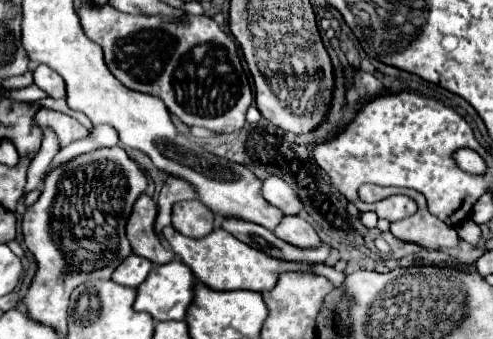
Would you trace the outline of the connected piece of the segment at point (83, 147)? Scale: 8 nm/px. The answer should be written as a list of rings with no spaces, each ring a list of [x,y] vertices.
[[[109,124],[93,126],[87,138],[75,140],[69,146],[61,148],[61,152],[51,162],[51,168],[59,166],[63,162],[69,162],[69,158],[75,158],[79,154],[91,152],[91,150],[97,150],[97,148],[103,148],[103,146],[117,146],[117,144],[119,144],[119,136],[117,136],[117,130],[113,126],[109,126]]]

